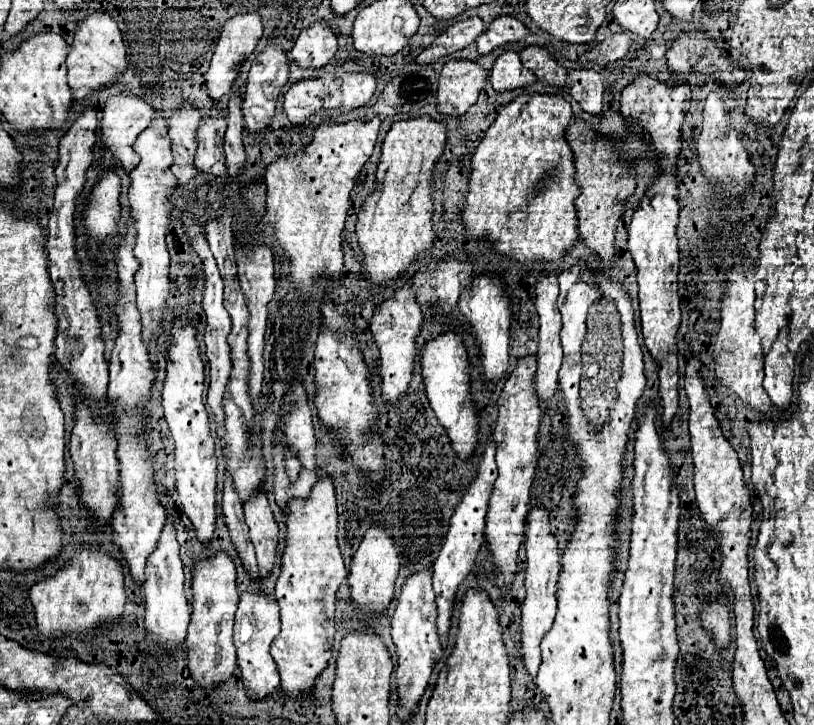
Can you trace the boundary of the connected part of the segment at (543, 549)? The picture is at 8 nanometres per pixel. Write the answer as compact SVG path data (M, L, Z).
M534 504L528 522L526 522L526 554L528 554L528 568L526 568L526 600L522 604L522 660L532 678L540 668L540 642L544 634L552 628L556 616L556 582L560 574L560 554L556 546L556 538L550 534L550 520L548 512Z

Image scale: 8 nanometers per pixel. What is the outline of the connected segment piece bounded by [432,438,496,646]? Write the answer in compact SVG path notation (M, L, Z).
M490 438L486 442L486 450L484 450L484 458L478 466L478 476L474 478L474 482L470 484L468 492L464 494L464 498L460 500L460 504L456 506L452 520L450 520L450 532L446 536L446 542L440 550L438 560L432 566L432 584L434 584L434 592L436 592L436 606L438 606L438 618L436 618L436 628L438 628L438 636L440 636L440 644L446 646L448 644L448 632L450 632L450 620L452 620L452 608L456 602L456 592L458 586L464 582L464 578L470 574L474 562L476 562L476 554L484 542L484 526L486 526L486 512L488 512L488 500L492 494L492 486L496 480L496 462L494 462L494 440Z

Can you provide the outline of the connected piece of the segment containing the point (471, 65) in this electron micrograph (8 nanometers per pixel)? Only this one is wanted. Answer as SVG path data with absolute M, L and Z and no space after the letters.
M450 60L444 64L442 74L440 74L440 86L438 86L438 94L436 94L436 110L442 116L452 116L452 118L460 118L464 114L468 114L470 106L476 104L478 94L482 92L486 84L486 70L482 70L480 64L476 62L468 62L468 60Z

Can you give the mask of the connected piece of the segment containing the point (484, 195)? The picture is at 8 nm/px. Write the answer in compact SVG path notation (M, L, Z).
M522 94L504 106L496 122L486 132L472 158L472 174L466 194L462 222L472 238L486 238L498 254L506 254L518 262L560 262L564 252L578 240L578 216L574 200L578 186L574 182L574 158L566 142L566 128L572 118L572 108L562 96Z

